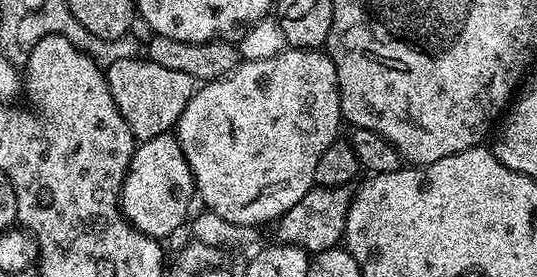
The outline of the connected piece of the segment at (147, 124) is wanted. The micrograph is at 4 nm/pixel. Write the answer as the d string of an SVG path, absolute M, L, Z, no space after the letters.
M147 58L113 60L107 65L106 75L114 106L118 106L122 118L126 118L126 126L130 126L137 141L172 132L198 87L198 82L190 78L190 74L182 74L182 70L166 70L166 66L158 66Z

